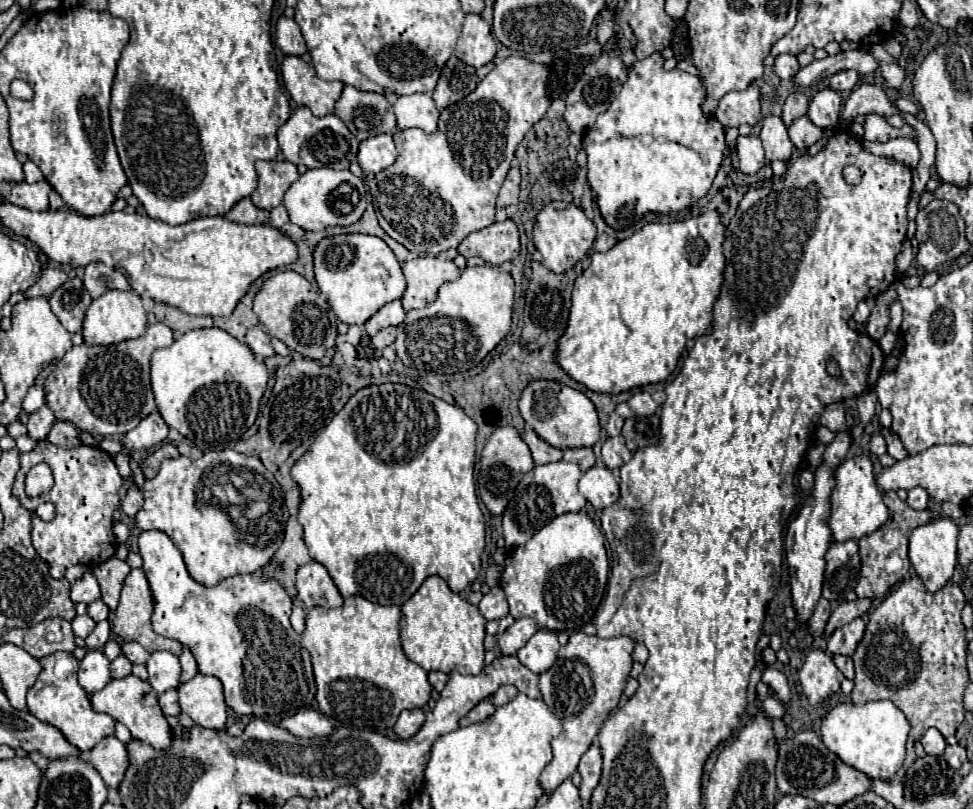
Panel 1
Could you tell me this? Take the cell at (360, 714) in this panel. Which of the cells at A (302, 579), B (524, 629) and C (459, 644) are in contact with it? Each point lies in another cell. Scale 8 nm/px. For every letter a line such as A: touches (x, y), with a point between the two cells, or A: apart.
A: touches (328, 607)
B: apart
C: touches (402, 647)

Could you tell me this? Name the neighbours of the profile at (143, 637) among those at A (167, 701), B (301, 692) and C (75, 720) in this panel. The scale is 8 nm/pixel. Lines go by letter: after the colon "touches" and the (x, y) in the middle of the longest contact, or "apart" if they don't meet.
A: apart
B: touches (152, 611)
C: apart

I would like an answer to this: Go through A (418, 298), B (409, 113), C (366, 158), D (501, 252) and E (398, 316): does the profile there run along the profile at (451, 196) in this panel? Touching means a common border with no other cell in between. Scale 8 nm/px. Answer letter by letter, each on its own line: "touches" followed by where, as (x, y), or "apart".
A: touches (425, 255)
B: touches (421, 128)
C: touches (396, 156)
D: touches (474, 231)
E: apart

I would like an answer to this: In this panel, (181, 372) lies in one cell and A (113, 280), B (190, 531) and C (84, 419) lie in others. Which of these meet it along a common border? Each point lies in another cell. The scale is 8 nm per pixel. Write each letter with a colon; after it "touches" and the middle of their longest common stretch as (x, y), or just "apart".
A: apart
B: touches (217, 449)
C: touches (149, 371)

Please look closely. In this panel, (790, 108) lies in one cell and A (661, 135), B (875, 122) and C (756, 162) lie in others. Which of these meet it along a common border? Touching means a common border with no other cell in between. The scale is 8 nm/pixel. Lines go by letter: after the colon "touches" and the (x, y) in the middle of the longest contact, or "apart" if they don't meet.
A: apart
B: apart
C: apart

